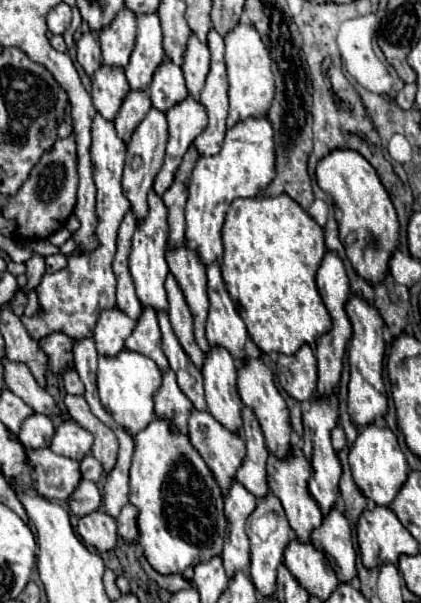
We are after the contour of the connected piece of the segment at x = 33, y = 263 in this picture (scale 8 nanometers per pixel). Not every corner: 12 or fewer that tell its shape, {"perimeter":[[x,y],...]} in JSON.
{"perimeter":[[31,252],[27,266],[27,288],[35,288],[45,274],[45,258]]}

